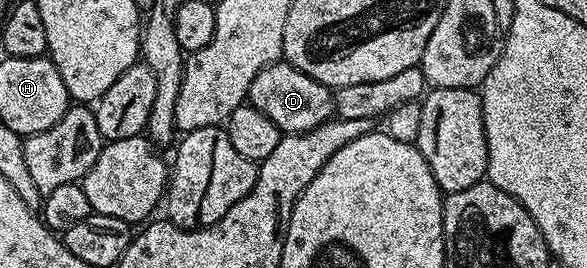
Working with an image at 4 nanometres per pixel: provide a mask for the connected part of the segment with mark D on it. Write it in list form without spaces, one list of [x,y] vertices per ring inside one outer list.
[[[276,63],[259,72],[257,79],[253,79],[247,96],[250,105],[269,115],[269,119],[277,123],[279,132],[283,135],[304,133],[323,125],[333,117],[332,90],[317,79],[305,75],[297,67],[286,63]]]

